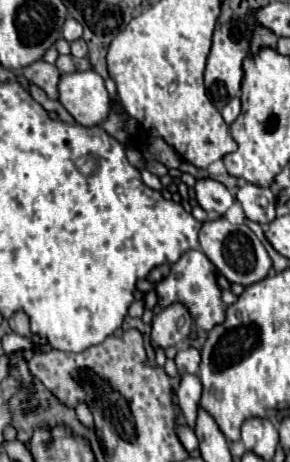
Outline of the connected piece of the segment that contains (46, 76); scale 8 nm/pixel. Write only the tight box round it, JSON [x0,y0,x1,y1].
[22,61,60,99]

